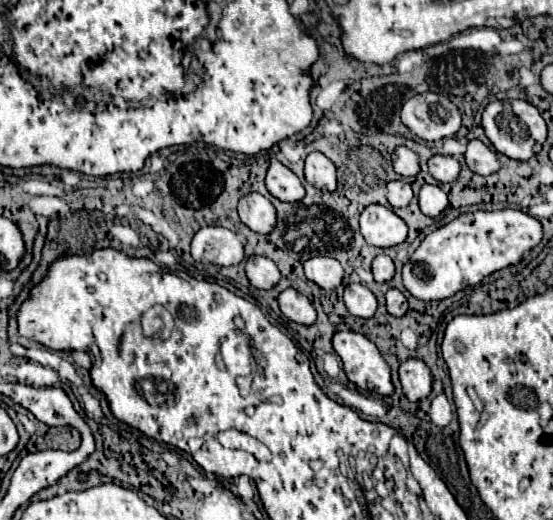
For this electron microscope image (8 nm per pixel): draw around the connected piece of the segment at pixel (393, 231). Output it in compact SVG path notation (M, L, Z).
M372 204L360 214L360 230L364 240L378 248L398 246L408 236L406 222L380 204Z

